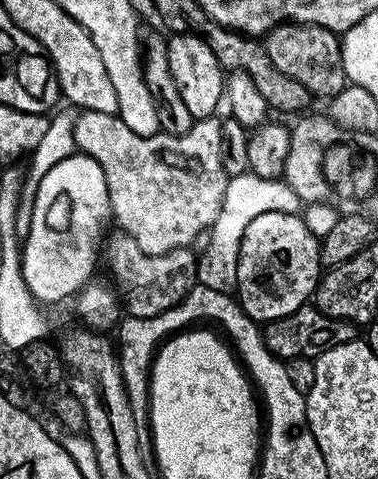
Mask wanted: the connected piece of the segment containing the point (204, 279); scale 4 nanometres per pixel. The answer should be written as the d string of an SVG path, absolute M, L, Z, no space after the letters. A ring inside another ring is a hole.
M251 171L242 175L229 178L226 185L226 194L223 195L222 207L219 208L218 215L209 229L207 239L208 245L204 253L200 253L195 265L195 280L197 284L214 291L222 291L223 293L231 294L237 285L237 267L239 259L239 251L242 235L244 230L248 228L255 217L259 217L266 212L286 212L287 214L297 214L302 207L300 196L286 184L282 179L266 180L260 176L256 176Z

